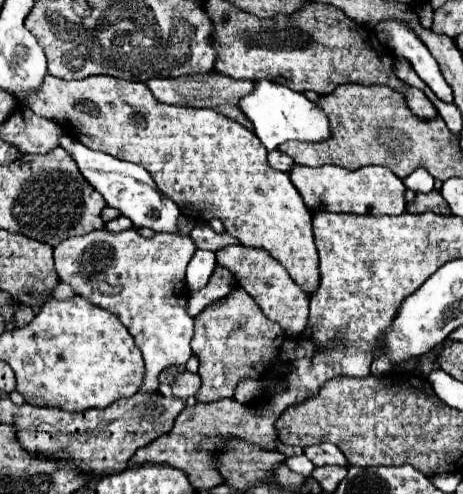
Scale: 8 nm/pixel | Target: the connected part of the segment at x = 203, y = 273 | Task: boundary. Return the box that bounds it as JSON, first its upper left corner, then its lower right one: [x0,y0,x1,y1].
[185,249,217,291]

